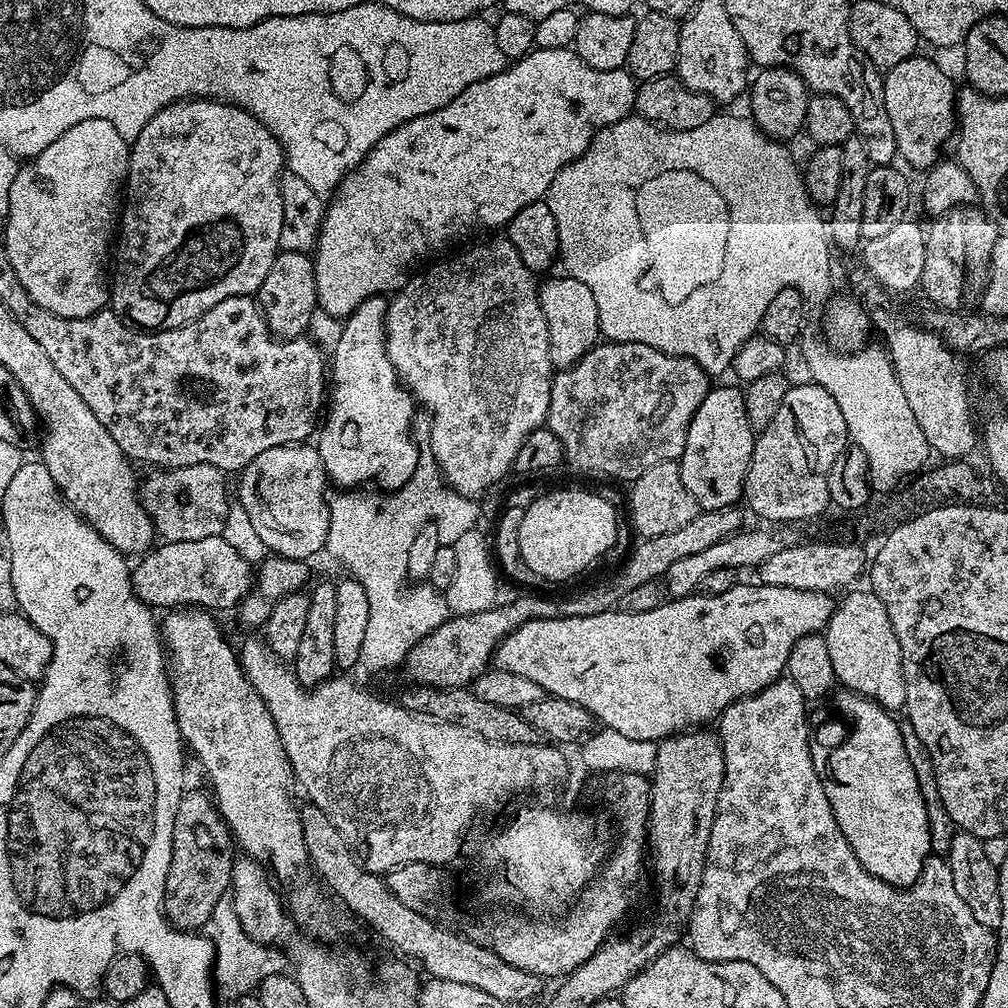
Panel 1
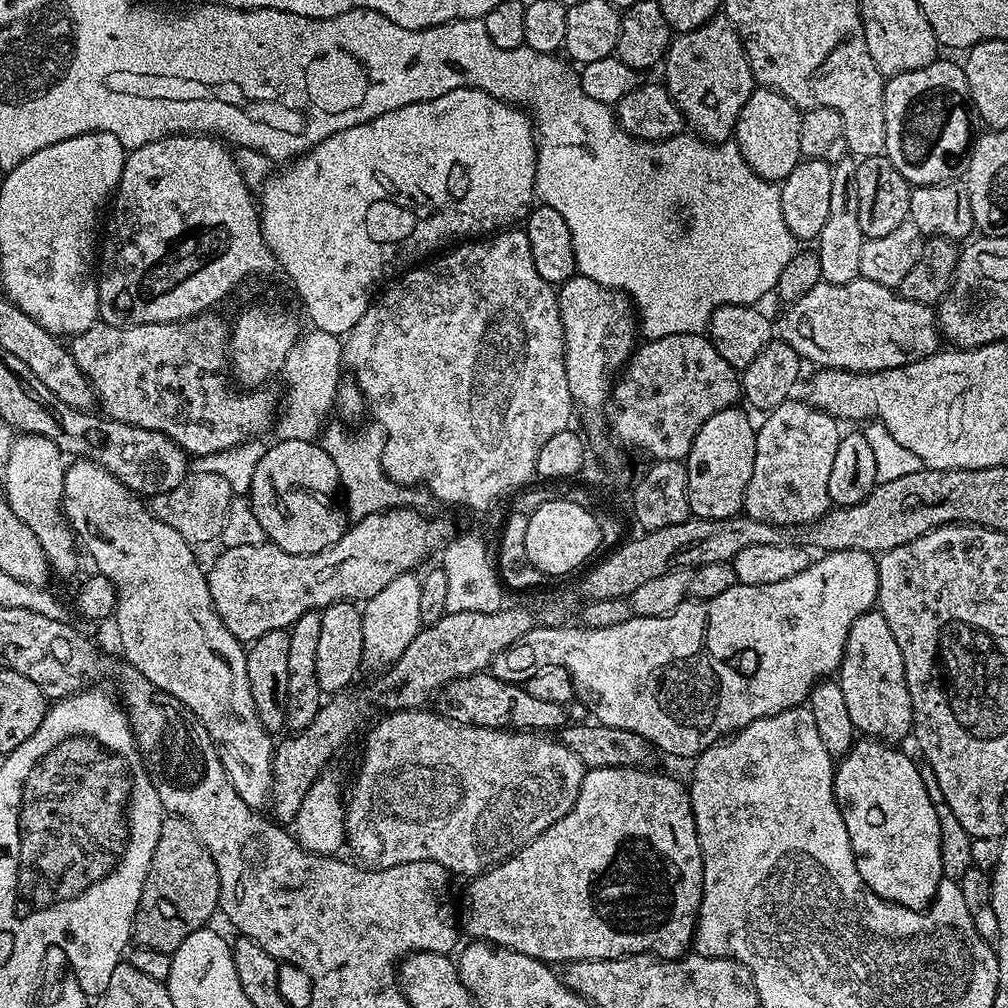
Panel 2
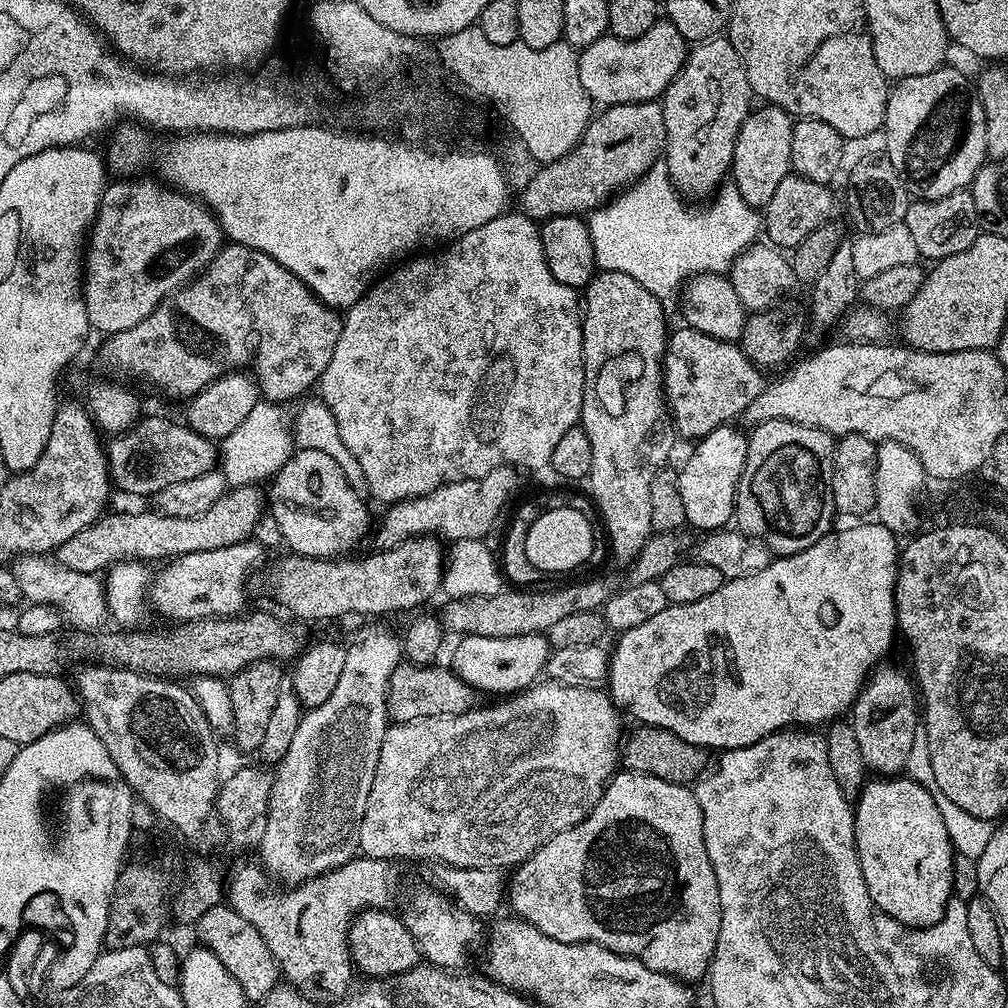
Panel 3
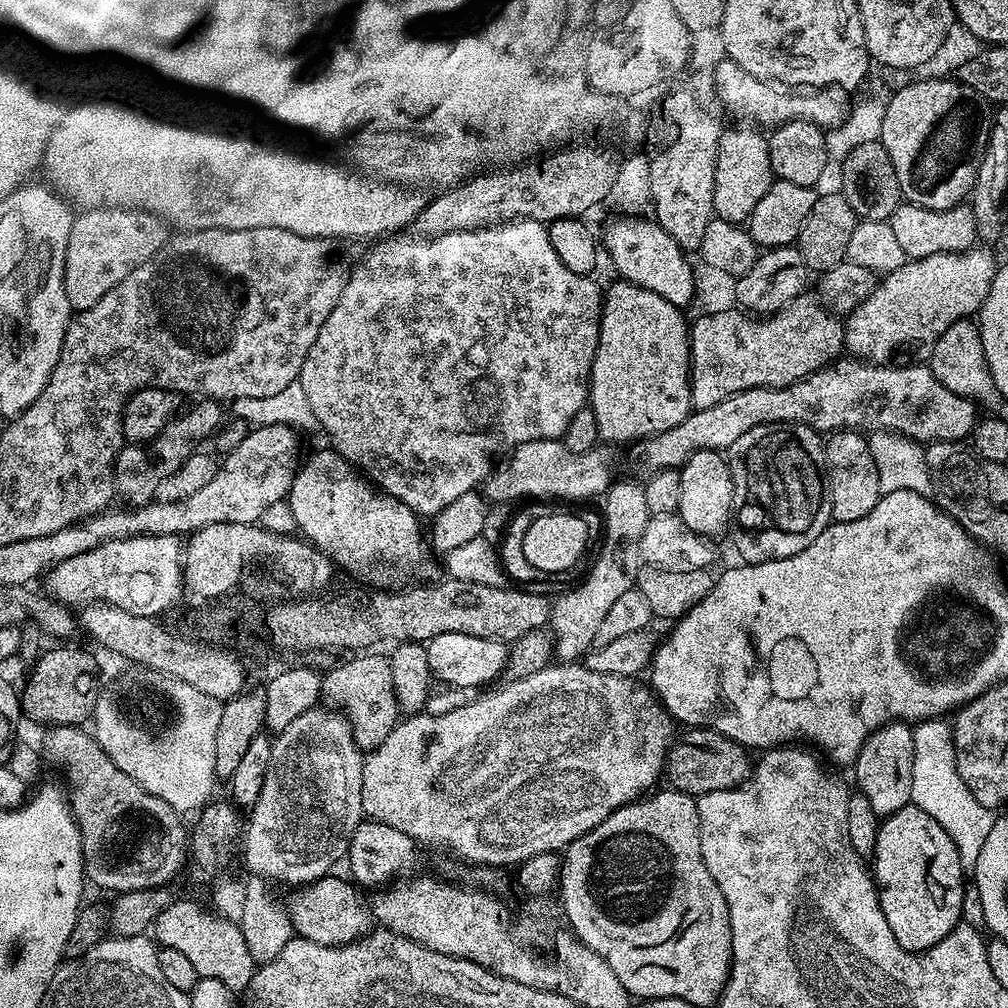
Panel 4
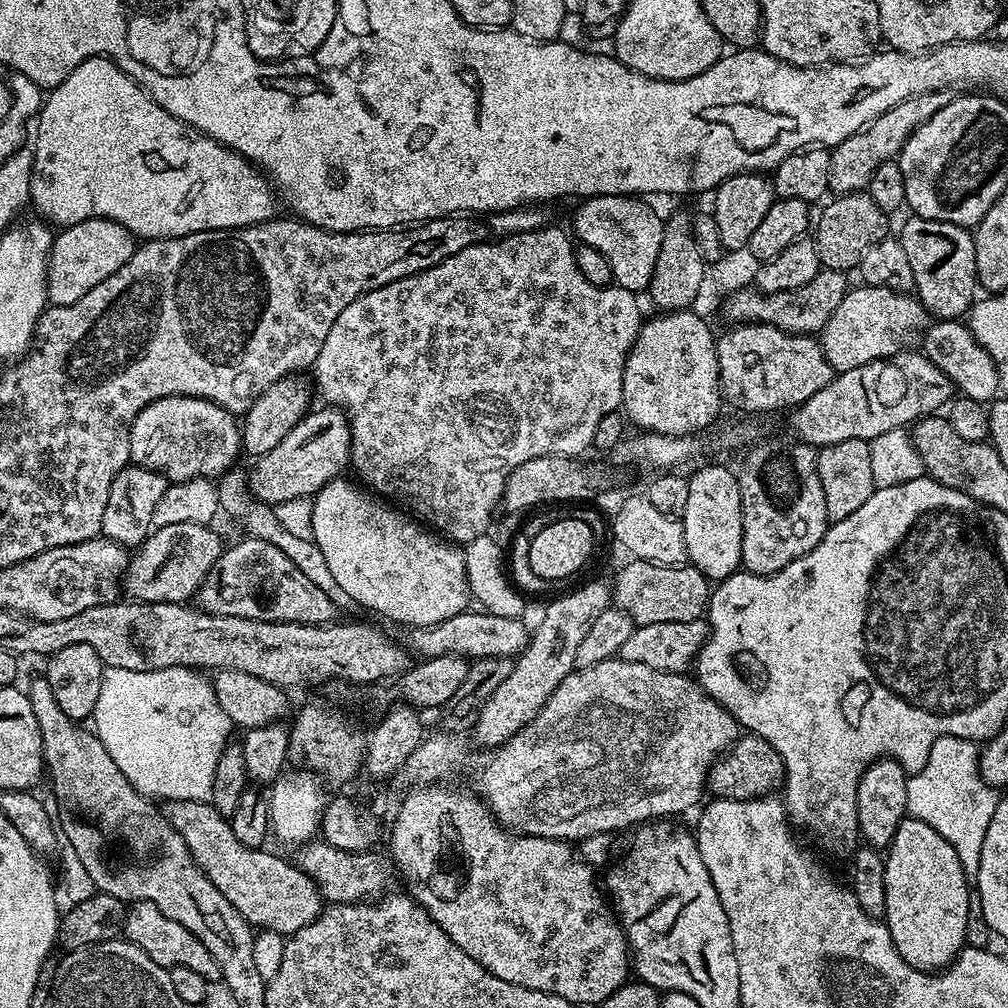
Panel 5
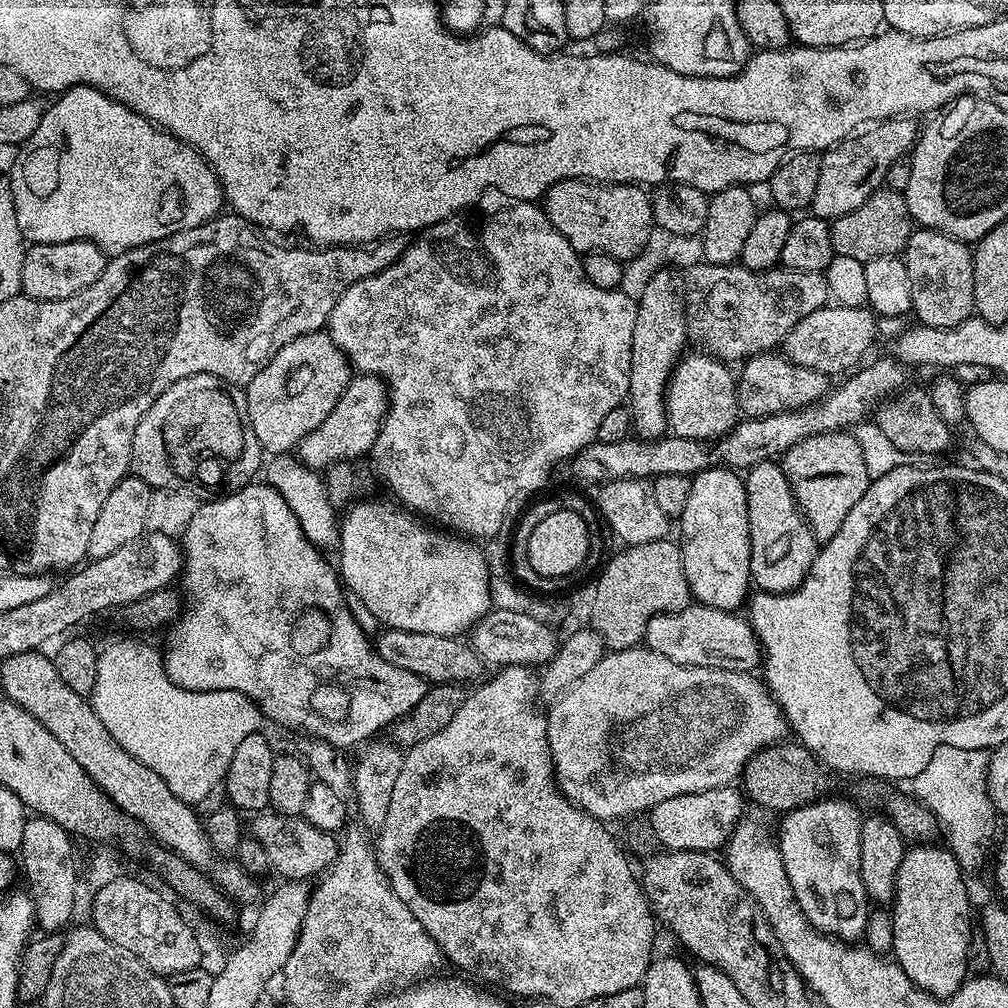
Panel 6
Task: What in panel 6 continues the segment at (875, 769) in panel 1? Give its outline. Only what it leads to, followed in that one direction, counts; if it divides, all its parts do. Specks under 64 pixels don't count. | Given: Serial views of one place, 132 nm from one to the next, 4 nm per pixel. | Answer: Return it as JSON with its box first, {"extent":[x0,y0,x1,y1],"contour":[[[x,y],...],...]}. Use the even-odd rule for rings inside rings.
{"extent":[890,842,970,998],"contour":[[[920,842],[915,846],[909,847],[902,858],[902,866],[898,866],[898,878],[896,879],[896,895],[890,905],[890,913],[893,924],[893,948],[891,955],[894,957],[900,968],[908,975],[910,982],[914,982],[922,990],[926,990],[932,996],[939,996],[947,998],[955,994],[961,986],[964,985],[965,980],[969,979],[970,971],[968,972],[968,965],[970,959],[968,956],[968,944],[970,939],[970,929],[968,930],[968,888],[964,885],[966,879],[965,873],[960,867],[960,863],[956,861],[956,855],[948,851],[947,847],[940,846],[932,842]]]}

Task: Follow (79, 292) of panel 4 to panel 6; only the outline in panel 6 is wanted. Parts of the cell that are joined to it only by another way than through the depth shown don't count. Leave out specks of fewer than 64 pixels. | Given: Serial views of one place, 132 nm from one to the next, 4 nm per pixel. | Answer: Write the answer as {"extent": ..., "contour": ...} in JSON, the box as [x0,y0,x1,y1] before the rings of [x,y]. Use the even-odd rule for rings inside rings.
{"extent":[21,240,105,300],"contour":[[[89,240],[34,244],[25,247],[21,293],[35,300],[70,298],[70,294],[78,294],[82,290],[86,290],[86,286],[90,286],[90,282],[98,282],[105,263],[105,252]]]}

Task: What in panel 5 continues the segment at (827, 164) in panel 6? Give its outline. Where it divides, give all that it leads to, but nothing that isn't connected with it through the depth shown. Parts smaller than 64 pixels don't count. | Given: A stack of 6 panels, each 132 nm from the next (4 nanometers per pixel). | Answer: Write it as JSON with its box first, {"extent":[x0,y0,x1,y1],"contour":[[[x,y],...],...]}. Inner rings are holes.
{"extent":[829,88,957,194],"contour":[[[943,88],[906,98],[890,110],[886,110],[886,114],[879,116],[861,132],[855,132],[850,138],[835,145],[831,149],[829,189],[836,194],[865,191],[874,170],[878,170],[882,162],[896,160],[900,151],[904,149],[904,144],[910,138],[910,134],[914,134],[914,130],[918,130],[922,122],[930,122],[930,118],[934,118],[938,110],[950,106],[950,102],[954,102],[957,95],[956,88]]]}

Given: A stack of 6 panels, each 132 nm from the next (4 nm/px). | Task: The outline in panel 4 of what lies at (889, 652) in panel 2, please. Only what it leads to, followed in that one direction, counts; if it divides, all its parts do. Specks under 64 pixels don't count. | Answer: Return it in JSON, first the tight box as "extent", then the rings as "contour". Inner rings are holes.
{"extent":[854,730,915,818],"contour":[[[891,730],[873,737],[866,746],[866,750],[862,750],[854,773],[854,779],[856,779],[854,790],[865,796],[870,806],[874,808],[874,814],[880,818],[889,816],[890,813],[912,803],[910,778],[914,774],[915,745],[911,731]]]}

